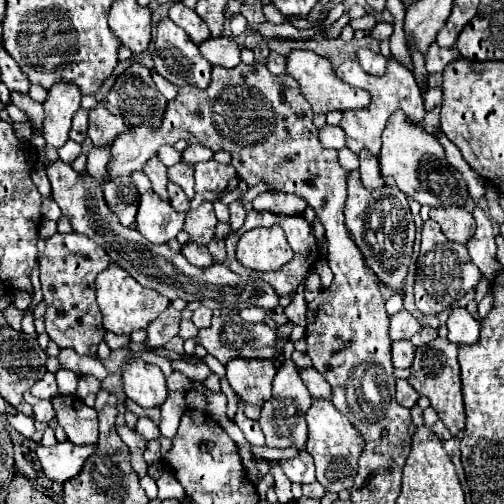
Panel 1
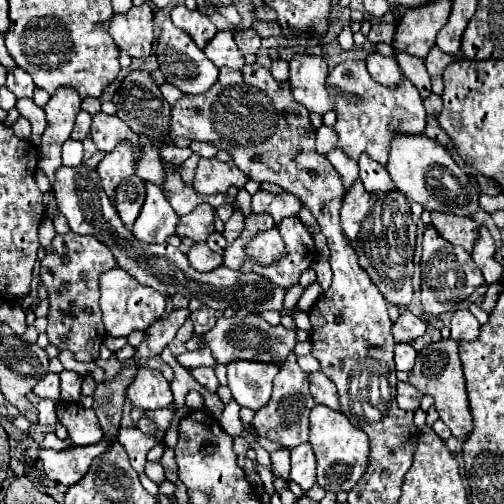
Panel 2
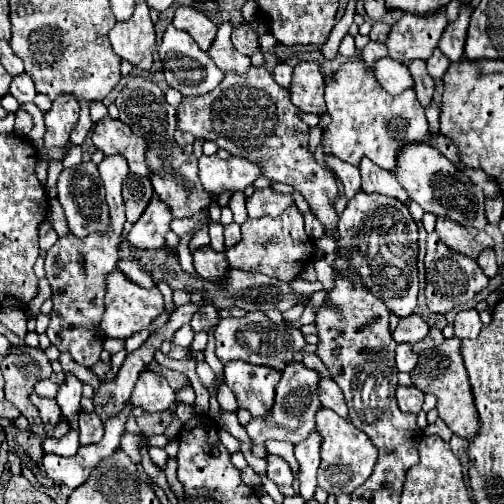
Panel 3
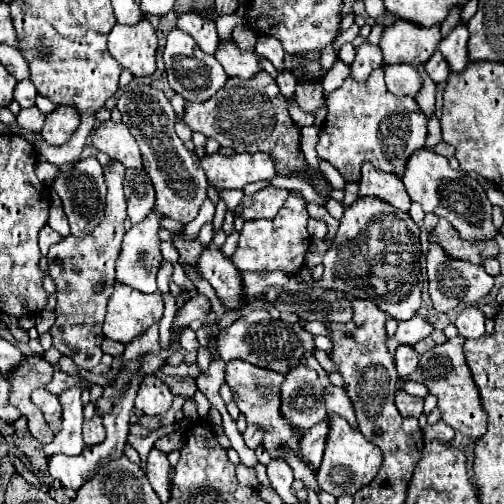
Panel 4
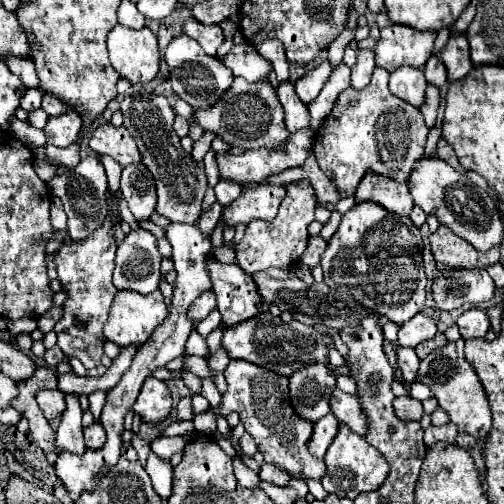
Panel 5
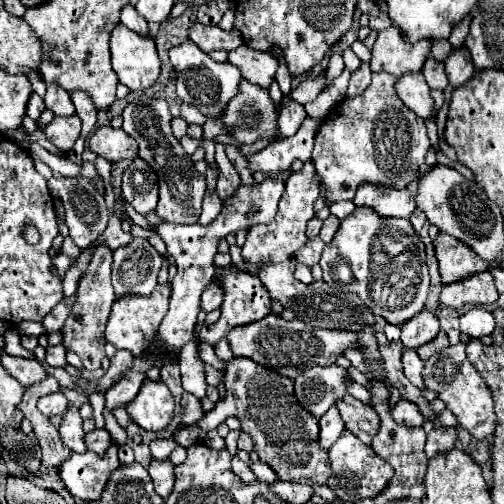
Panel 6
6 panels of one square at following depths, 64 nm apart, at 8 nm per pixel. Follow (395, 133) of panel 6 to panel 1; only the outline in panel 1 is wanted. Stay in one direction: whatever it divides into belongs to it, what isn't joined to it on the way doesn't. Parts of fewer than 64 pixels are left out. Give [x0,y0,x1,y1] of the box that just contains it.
[336,56,424,156]

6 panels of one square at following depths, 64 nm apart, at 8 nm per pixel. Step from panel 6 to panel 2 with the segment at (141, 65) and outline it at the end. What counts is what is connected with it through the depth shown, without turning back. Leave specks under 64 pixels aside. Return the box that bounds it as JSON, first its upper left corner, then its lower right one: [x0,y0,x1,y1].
[110,6,152,58]

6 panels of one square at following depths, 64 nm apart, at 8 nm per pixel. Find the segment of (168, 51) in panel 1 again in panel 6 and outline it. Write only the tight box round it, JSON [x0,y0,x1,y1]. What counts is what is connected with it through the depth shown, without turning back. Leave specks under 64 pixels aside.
[168,40,242,118]

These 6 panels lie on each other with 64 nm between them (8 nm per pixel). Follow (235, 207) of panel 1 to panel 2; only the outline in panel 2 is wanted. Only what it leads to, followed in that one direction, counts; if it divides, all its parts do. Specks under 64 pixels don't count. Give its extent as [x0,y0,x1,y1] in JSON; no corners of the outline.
[224,210,244,242]

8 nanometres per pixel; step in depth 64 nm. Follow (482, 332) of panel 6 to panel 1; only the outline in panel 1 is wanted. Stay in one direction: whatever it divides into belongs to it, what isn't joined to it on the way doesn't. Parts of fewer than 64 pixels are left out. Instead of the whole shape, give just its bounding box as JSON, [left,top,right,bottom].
[446,308,480,346]

